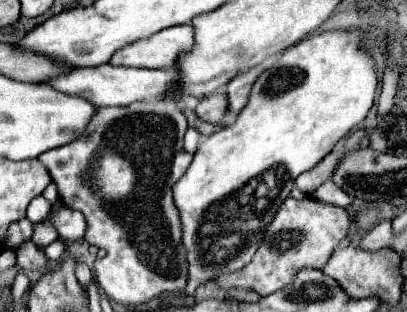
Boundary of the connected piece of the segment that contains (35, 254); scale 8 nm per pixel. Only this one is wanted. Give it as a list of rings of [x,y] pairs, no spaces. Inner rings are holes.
[[[29,240],[17,248],[17,264],[23,270],[41,270],[47,264],[47,256],[37,250],[37,246]]]

